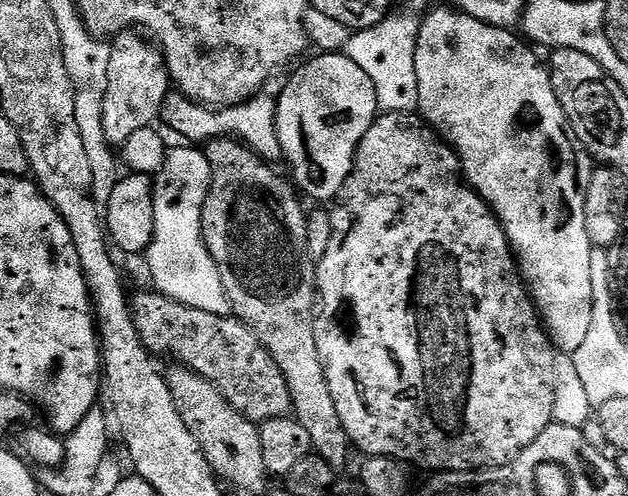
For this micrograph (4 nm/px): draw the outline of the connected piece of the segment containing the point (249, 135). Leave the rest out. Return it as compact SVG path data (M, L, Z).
M172 92L164 102L164 107L160 109L160 118L174 133L181 134L192 142L204 144L215 138L234 137L249 145L264 161L274 164L276 160L283 159L281 140L276 130L277 101L263 98L257 96L249 99L244 106L246 112L242 112L243 110L217 112L211 107L200 105L199 102L191 102L179 92Z

